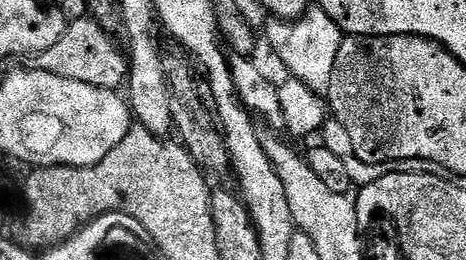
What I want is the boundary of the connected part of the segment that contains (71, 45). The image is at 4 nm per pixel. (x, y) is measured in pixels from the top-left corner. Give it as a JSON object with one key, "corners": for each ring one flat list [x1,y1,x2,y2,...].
{"corners":[[92,18,86,20,71,19,66,33,48,51,39,53,37,67,43,71,52,71,60,78,72,78,76,82,88,82,88,86,97,88,121,89,127,83,128,56,114,45,115,37,106,32]]}

